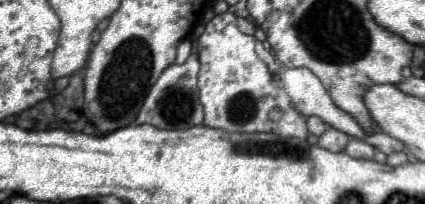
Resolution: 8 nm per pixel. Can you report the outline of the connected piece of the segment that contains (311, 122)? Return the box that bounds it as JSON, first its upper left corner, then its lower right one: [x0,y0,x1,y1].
[307,117,329,137]

